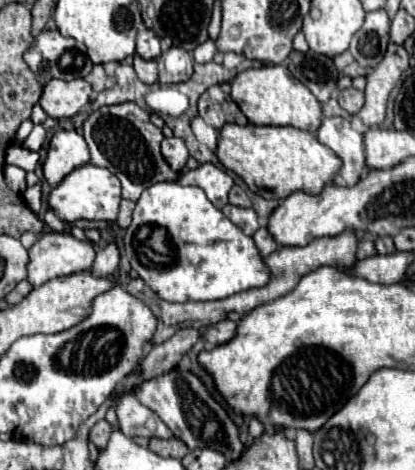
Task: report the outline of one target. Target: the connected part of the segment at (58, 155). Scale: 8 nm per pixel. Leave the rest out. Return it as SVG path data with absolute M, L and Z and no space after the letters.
M57 131L47 149L47 157L43 163L43 175L51 187L59 185L65 175L69 175L75 167L89 163L89 149L81 133L77 131Z

